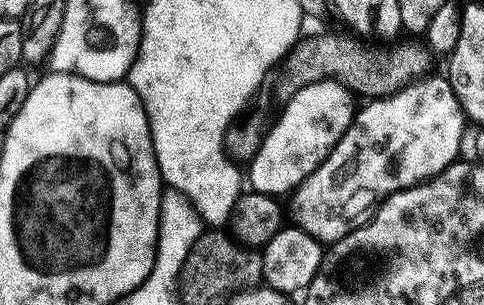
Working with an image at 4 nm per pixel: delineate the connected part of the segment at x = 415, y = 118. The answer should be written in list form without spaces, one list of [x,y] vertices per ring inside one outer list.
[[[432,77],[416,80],[388,97],[373,97],[367,103],[369,106],[357,118],[351,119],[350,125],[336,141],[335,148],[324,159],[324,163],[291,191],[291,221],[295,225],[321,244],[337,242],[339,238],[346,237],[377,203],[396,193],[409,180],[435,178],[461,157],[460,141],[464,138],[466,125],[464,110],[447,77]]]

